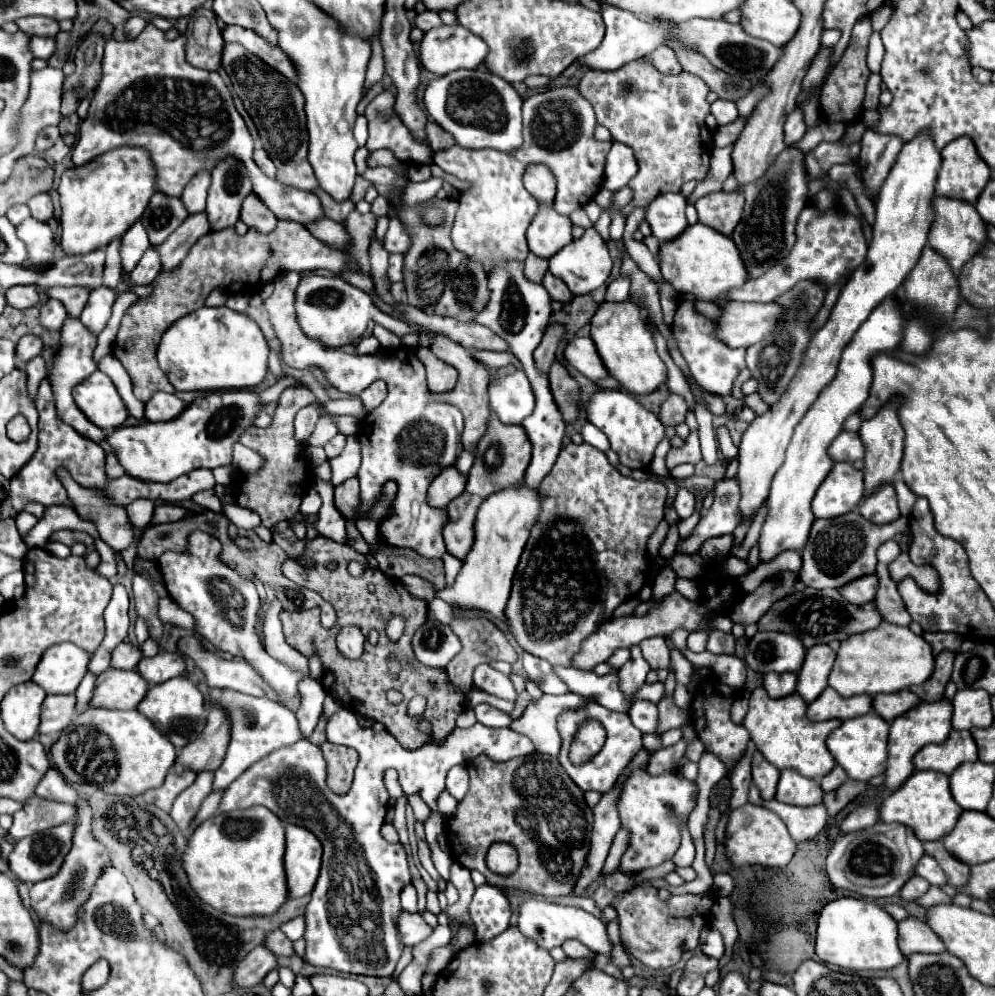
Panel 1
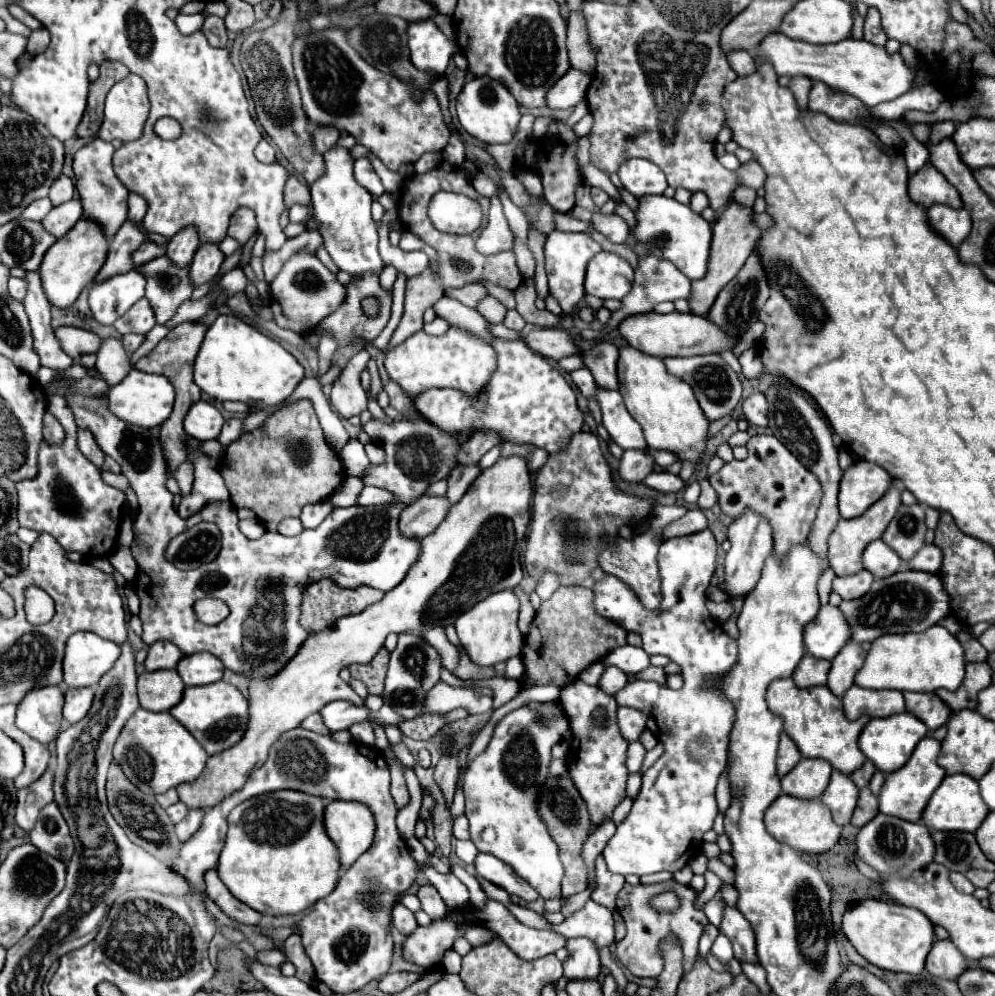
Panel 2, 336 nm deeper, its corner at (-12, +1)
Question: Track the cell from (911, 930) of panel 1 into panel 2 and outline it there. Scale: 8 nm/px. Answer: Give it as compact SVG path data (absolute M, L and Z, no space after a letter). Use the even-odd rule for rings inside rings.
M937 940L927 956L925 970L943 980L957 980L967 970L967 964L951 940Z

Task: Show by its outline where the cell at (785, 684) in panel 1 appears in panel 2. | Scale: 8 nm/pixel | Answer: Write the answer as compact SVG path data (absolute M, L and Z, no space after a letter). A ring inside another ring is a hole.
M809 654L801 658L801 664L793 672L793 680L797 682L799 688L809 688L817 684L827 682L827 672L829 672L829 660L817 660Z

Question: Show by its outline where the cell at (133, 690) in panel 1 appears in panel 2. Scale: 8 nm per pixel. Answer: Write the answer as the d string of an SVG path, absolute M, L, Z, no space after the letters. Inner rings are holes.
M155 670L143 672L137 680L139 702L145 710L161 712L171 710L181 702L185 684L175 670Z

